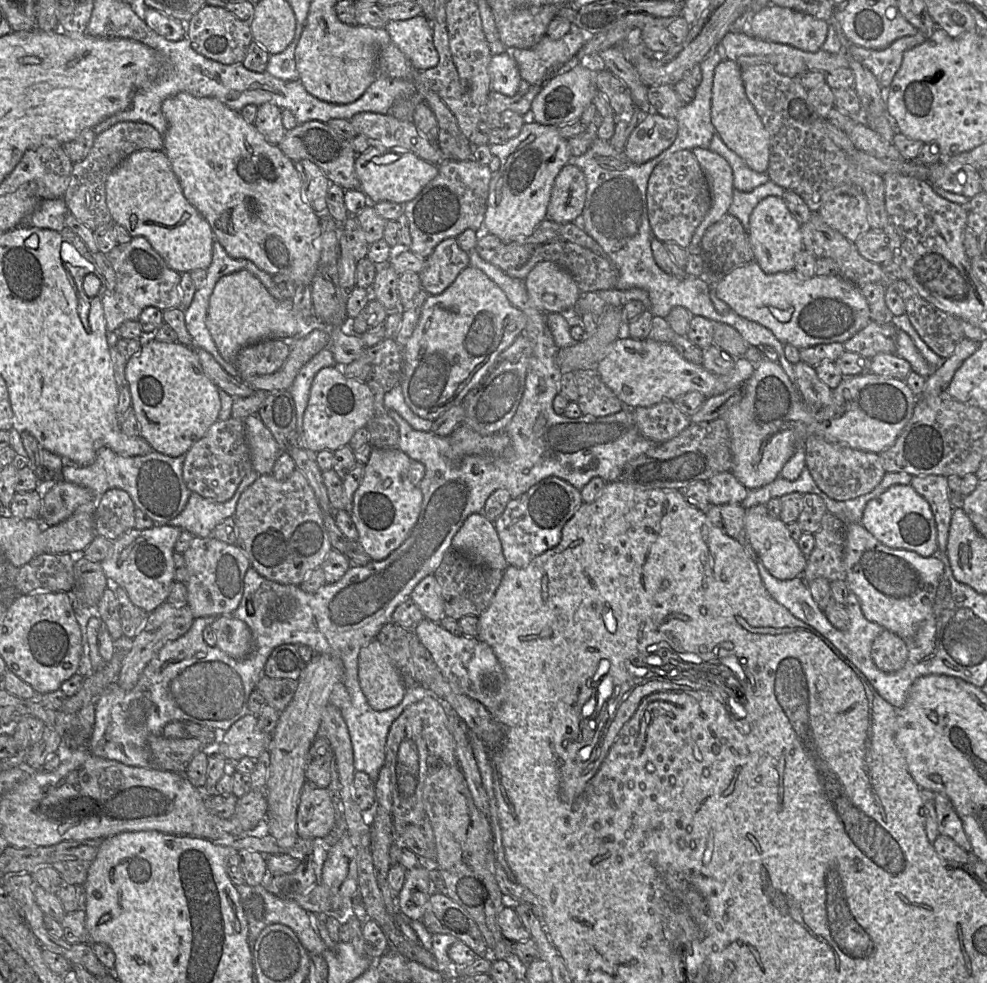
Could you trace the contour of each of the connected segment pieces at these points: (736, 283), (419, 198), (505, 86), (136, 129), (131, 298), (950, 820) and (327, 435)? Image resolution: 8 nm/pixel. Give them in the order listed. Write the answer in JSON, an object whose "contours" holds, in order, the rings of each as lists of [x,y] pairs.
{"contours":[[[[752,261],[744,266],[732,270],[731,272],[723,276],[722,279],[717,282],[715,286],[715,292],[716,292],[716,296],[720,300],[725,302],[729,306],[729,308],[732,311],[734,311],[736,314],[768,328],[783,345],[791,344],[798,349],[808,348],[819,344],[830,344],[830,343],[843,344],[845,341],[850,339],[852,336],[854,336],[857,332],[862,330],[867,324],[871,322],[869,306],[861,290],[851,282],[840,277],[839,275],[832,275],[832,276],[814,275],[812,278],[803,278],[794,270],[787,271],[787,272],[778,272],[774,274],[766,274],[760,268],[760,266],[756,261]]],[[[447,158],[441,162],[437,176],[404,205],[412,239],[410,251],[427,258],[444,239],[456,238],[469,228],[482,230],[492,174],[488,165],[479,164],[473,159],[456,161]]],[[[509,50],[491,57],[488,72],[492,90],[506,96],[514,96],[518,93],[522,78]]],[[[118,122],[96,135],[88,155],[83,160],[73,163],[70,180],[63,196],[69,212],[93,231],[101,225],[111,223],[112,217],[106,204],[106,180],[109,174],[135,151],[163,149],[163,135],[144,122]]],[[[133,237],[128,243],[116,245],[106,255],[116,274],[115,288],[112,291],[106,289],[101,299],[109,332],[118,333],[118,328],[123,322],[139,319],[142,311],[148,306],[158,307],[162,311],[183,307],[181,274],[168,267],[145,237]]],[[[934,793],[934,807],[937,815],[939,835],[950,837],[965,851],[971,852],[970,840],[965,834],[963,823],[951,801],[940,793]]],[[[343,365],[324,367],[316,374],[303,420],[301,441],[303,448],[315,453],[328,449],[332,452],[347,446],[354,433],[366,427],[374,406],[374,395],[363,382],[346,376]]]]}

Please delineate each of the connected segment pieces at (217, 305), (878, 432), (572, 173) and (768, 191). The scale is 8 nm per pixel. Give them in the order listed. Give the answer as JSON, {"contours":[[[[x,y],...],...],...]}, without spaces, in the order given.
{"contours":[[[[248,270],[227,274],[217,281],[209,300],[206,326],[222,357],[233,364],[243,348],[260,341],[273,338],[290,341],[315,329],[330,329],[315,314],[307,318],[297,314],[296,320],[292,300],[276,300]]],[[[763,357],[755,367],[752,376],[743,383],[741,389],[741,399],[732,404],[719,418],[725,421],[730,435],[733,460],[731,472],[748,490],[763,487],[780,476],[781,469],[797,447],[804,444],[811,435],[853,449],[879,454],[893,445],[910,420],[917,401],[917,397],[905,380],[884,377],[867,371],[859,375],[843,377],[839,385],[832,390],[831,404],[821,409],[811,409],[778,361],[772,362],[766,357]]],[[[570,163],[564,165],[553,184],[547,218],[559,223],[576,221],[583,211],[586,191],[582,170]]],[[[770,180],[750,192],[742,192],[734,188],[732,203],[727,214],[738,218],[748,233],[750,215],[756,205],[767,196],[782,197],[783,193],[784,189]]]]}

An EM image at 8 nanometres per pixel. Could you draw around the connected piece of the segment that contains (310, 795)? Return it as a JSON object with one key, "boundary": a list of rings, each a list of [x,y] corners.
{"boundary":[[[306,780],[300,795],[297,811],[297,833],[303,839],[325,839],[335,823],[335,806],[328,788],[320,788]]]}

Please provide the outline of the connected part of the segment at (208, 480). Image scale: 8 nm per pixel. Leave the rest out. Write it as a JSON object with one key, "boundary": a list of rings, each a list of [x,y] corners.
{"boundary":[[[234,417],[214,423],[185,456],[183,480],[187,487],[193,493],[221,503],[235,495],[242,480],[254,469],[245,422]]]}

